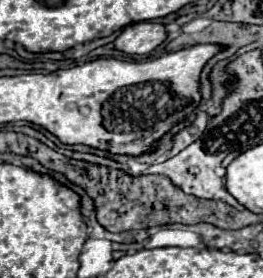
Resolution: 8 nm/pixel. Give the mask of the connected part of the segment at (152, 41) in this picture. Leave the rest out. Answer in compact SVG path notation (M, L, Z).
M141 21L125 27L115 39L115 49L129 55L149 55L167 39L165 25L153 21Z

